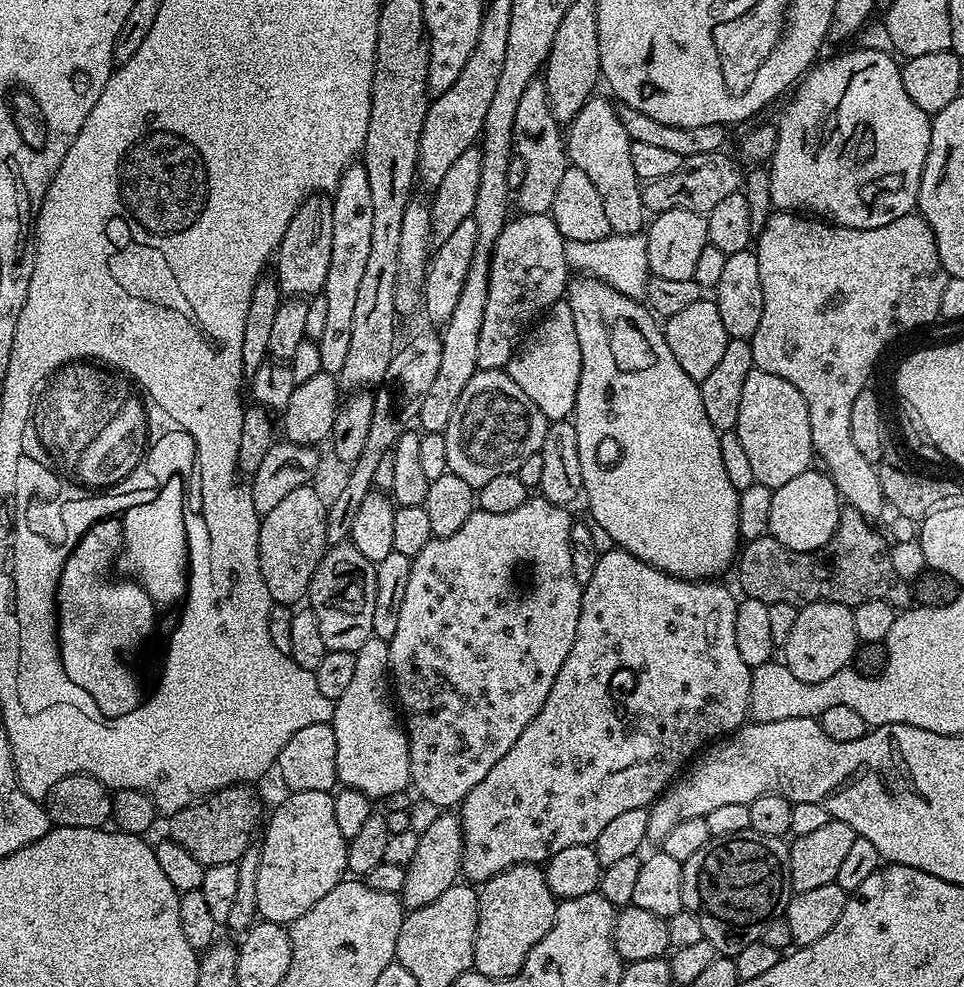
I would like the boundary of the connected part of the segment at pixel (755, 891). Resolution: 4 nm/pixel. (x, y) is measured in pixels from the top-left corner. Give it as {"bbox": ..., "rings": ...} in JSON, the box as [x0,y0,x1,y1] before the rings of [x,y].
{"bbox":[682,831,794,957],"rings":[[[749,831],[739,836],[714,836],[684,863],[682,874],[682,898],[684,908],[693,912],[702,922],[704,939],[714,946],[721,956],[736,957],[746,946],[757,943],[763,937],[766,926],[777,919],[778,913],[788,909],[788,901],[794,893],[788,877],[790,866],[789,845],[781,837],[767,836]]]}

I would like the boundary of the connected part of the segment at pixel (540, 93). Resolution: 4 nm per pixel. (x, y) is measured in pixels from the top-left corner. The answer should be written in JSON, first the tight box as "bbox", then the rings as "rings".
{"bbox":[512,79,570,213],"rings":[[[543,79],[532,80],[530,86],[526,86],[526,90],[523,91],[522,99],[518,101],[512,131],[512,147],[515,155],[520,156],[524,163],[522,186],[514,190],[514,204],[515,207],[516,204],[520,207],[521,213],[551,213],[554,194],[558,194],[558,186],[562,183],[562,174],[566,174],[570,166],[565,139],[561,121],[556,120],[550,110]]]}

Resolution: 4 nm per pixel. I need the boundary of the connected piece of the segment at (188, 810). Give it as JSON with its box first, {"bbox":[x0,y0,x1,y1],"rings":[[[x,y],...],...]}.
{"bbox":[167,784,266,864],"rings":[[[232,784],[228,788],[211,792],[195,804],[171,813],[167,817],[167,835],[174,842],[178,842],[182,850],[194,854],[200,864],[239,864],[242,854],[246,854],[248,847],[257,839],[266,816],[264,804],[252,788],[255,787],[248,784]]]}

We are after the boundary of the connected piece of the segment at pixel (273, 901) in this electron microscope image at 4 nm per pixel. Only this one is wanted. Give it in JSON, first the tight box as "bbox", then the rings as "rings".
{"bbox":[256,790,348,926],"rings":[[[306,790],[285,797],[277,806],[276,813],[267,817],[259,841],[256,910],[259,919],[290,926],[302,918],[302,914],[306,914],[314,902],[330,894],[330,890],[345,879],[348,872],[348,841],[342,830],[338,830],[338,821],[334,819],[332,792]]]}

